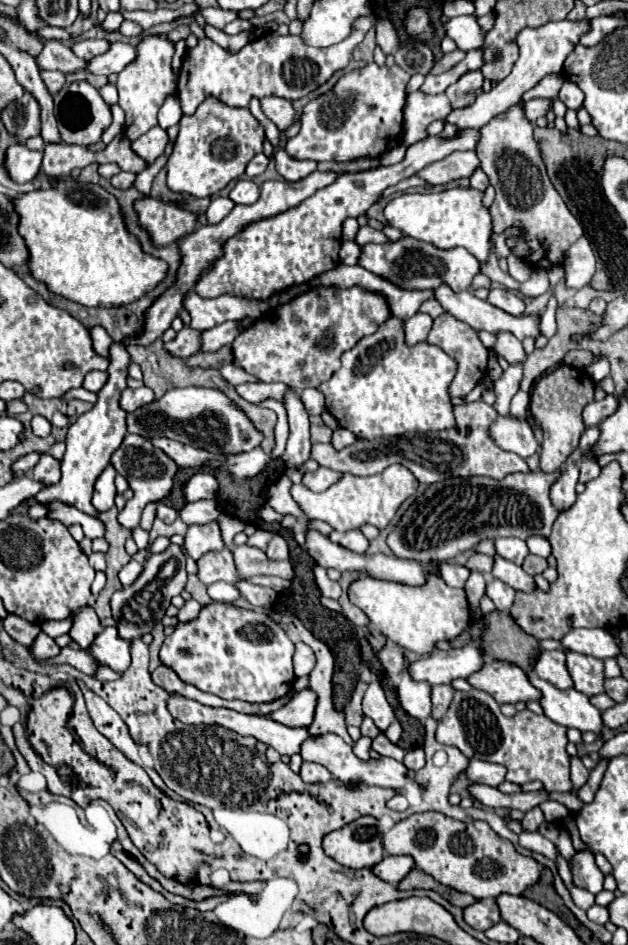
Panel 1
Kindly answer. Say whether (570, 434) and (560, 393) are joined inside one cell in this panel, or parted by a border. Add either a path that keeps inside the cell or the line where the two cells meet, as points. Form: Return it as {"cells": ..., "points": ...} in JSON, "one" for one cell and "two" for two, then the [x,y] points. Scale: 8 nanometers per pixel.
{"cells":"one","points":[[563,414]]}

